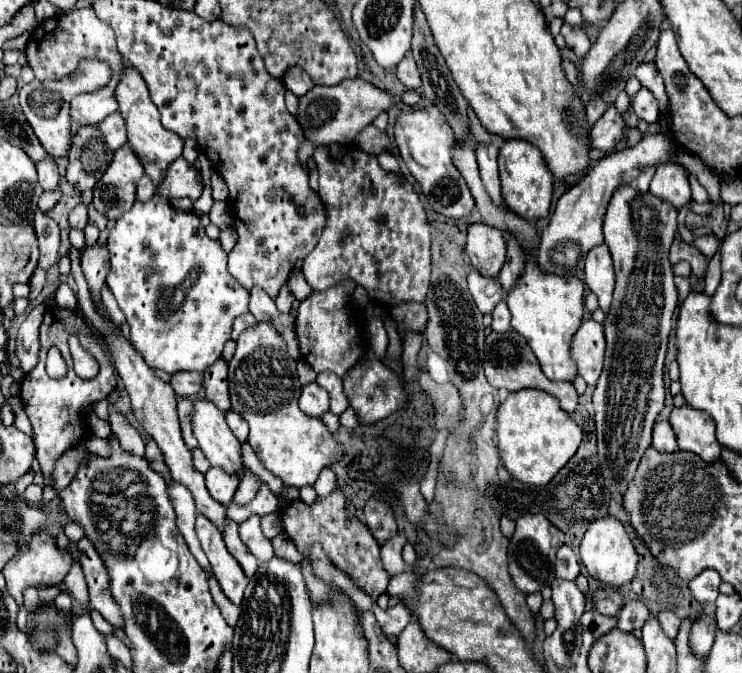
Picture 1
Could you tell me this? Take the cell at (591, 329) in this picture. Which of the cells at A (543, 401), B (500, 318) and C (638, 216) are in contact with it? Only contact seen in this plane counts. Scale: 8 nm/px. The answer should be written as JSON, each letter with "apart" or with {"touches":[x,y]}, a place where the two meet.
{"A":"apart","B":"apart","C":{"touches":[603,354]}}

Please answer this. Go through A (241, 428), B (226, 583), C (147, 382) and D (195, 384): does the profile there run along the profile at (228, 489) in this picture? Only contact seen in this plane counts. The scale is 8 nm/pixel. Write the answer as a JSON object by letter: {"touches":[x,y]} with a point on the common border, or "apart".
{"A":"apart","B":"apart","C":{"touches":[210,494]},"D":"apart"}

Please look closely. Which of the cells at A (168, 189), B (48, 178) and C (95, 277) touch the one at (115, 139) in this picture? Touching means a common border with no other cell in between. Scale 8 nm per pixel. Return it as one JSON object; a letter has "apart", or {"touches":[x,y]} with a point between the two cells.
{"A":"apart","B":"apart","C":"apart"}

